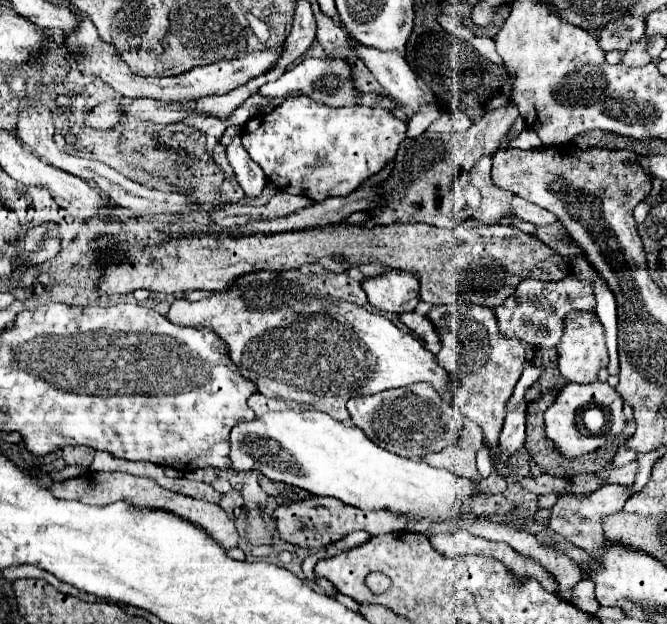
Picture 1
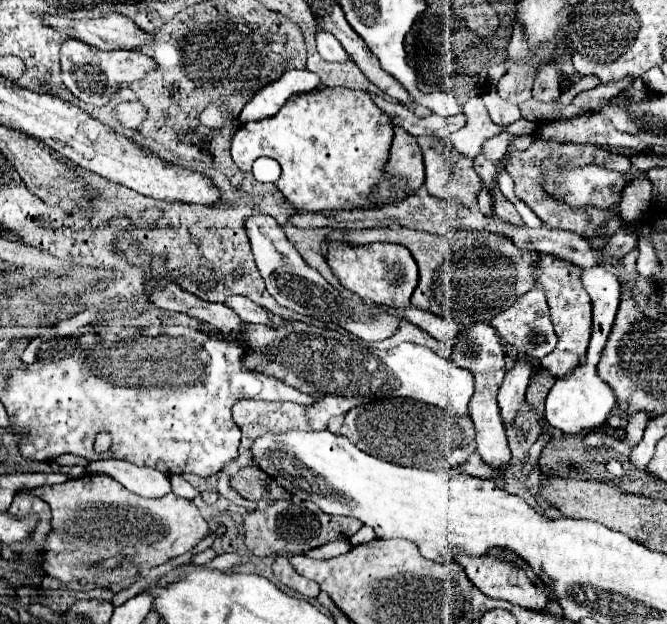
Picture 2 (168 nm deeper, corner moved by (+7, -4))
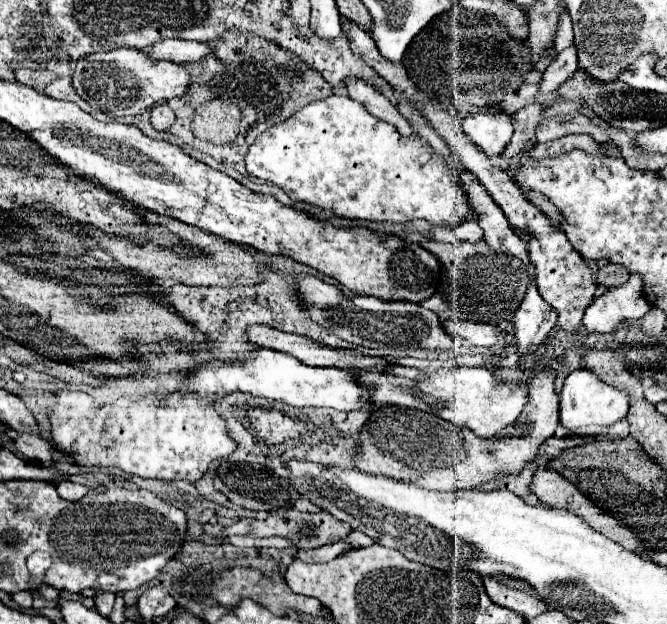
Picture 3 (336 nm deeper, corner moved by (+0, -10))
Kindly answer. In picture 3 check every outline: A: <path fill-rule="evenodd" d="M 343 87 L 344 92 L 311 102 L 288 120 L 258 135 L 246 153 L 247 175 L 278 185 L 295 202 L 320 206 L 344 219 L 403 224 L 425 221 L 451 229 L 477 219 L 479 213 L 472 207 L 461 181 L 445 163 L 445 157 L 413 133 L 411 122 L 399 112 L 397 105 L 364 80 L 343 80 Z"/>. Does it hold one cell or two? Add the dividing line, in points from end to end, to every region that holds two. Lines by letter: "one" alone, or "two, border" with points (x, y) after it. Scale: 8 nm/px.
A: two, border (344, 92), (361, 103), (377, 118), (391, 123), (401, 135), (407, 136), (413, 133)

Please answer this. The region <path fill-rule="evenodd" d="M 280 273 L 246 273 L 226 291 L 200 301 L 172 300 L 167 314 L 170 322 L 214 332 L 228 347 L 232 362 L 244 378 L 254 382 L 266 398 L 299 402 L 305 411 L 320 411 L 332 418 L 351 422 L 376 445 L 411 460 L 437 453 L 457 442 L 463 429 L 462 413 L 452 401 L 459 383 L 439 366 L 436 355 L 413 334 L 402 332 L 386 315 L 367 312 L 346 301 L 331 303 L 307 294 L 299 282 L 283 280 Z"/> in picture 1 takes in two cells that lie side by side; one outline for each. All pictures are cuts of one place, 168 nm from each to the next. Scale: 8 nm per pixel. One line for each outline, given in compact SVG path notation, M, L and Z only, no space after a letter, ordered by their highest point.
M268 271L246 273L237 277L226 291L209 295L206 299L172 300L167 318L176 325L210 330L219 336L228 347L232 362L240 374L254 382L258 392L266 398L299 402L302 410L325 412L339 421L349 422L346 403L351 398L416 383L427 383L444 398L453 399L458 381L443 366L439 366L436 355L413 332L402 332L386 315L367 312L353 303L331 303L307 294L299 282L283 280L280 275Z
M424 382L372 395L358 395L348 400L346 409L350 415L349 422L363 430L372 442L411 460L423 459L422 454L441 452L457 442L465 418L456 403Z

